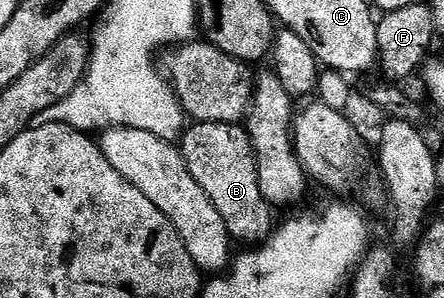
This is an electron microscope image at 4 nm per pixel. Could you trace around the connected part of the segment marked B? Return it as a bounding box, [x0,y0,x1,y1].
[179,122,275,246]

